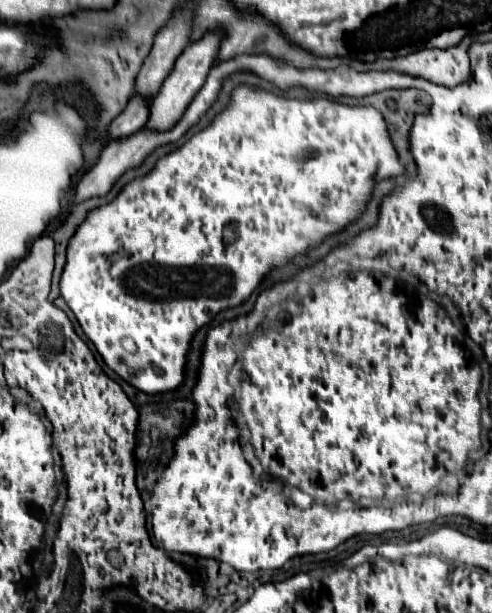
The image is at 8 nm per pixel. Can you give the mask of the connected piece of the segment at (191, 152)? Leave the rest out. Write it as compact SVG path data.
M243 83L233 89L227 107L217 113L215 119L203 131L193 135L183 147L161 157L145 177L129 181L115 201L91 209L87 213L85 221L77 227L75 235L69 239L67 245L67 263L59 281L61 297L65 299L65 303L77 317L83 333L91 339L109 369L113 369L119 377L123 375L129 385L147 395L177 391L185 381L185 363L193 335L209 323L209 309L211 317L215 317L223 309L243 305L249 295L263 283L267 273L271 273L271 269L285 267L297 255L309 253L309 249L317 247L325 235L341 233L349 223L353 223L367 211L367 203L371 199L375 183L399 175L407 175L405 165L393 147L385 117L375 107L351 107L331 99L291 101L261 87L251 87Z

